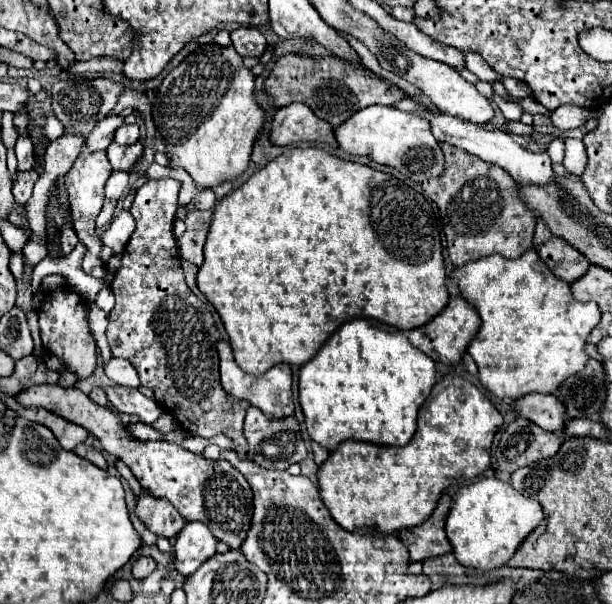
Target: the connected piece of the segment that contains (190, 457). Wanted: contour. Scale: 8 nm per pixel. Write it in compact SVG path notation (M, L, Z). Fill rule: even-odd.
M50 383L32 385L20 391L16 395L16 401L22 407L42 407L46 411L60 415L70 423L88 429L90 433L96 435L96 439L102 443L102 447L108 453L122 459L130 467L130 471L144 487L144 491L148 491L156 499L168 499L184 517L184 521L206 523L212 535L218 541L224 541L230 549L240 549L240 545L244 543L250 531L250 519L254 509L252 489L244 479L244 475L238 469L234 469L228 461L204 459L202 455L182 449L178 443L166 443L166 441L140 443L128 435L126 427L120 423L114 411L96 405L88 395L84 395L76 387L64 389L60 385L50 385Z

